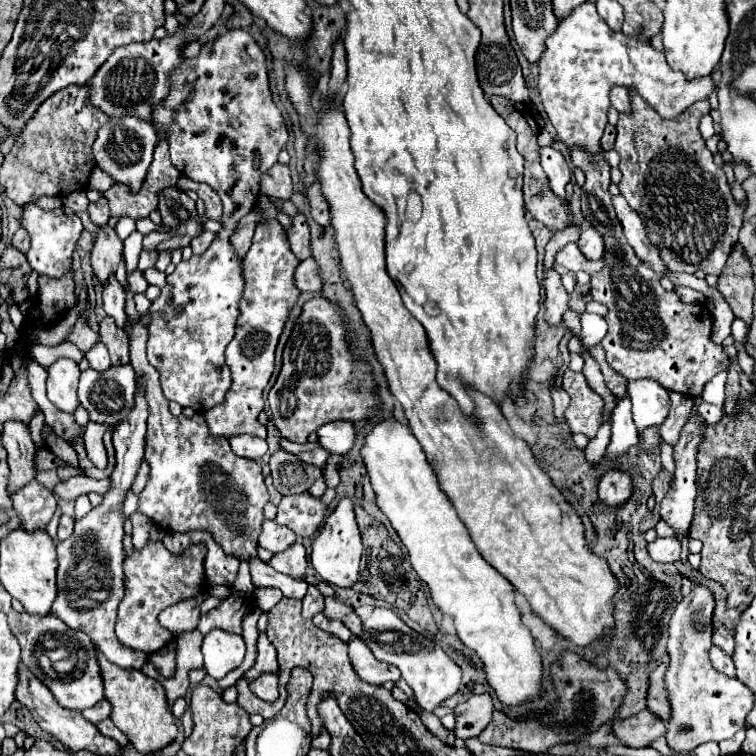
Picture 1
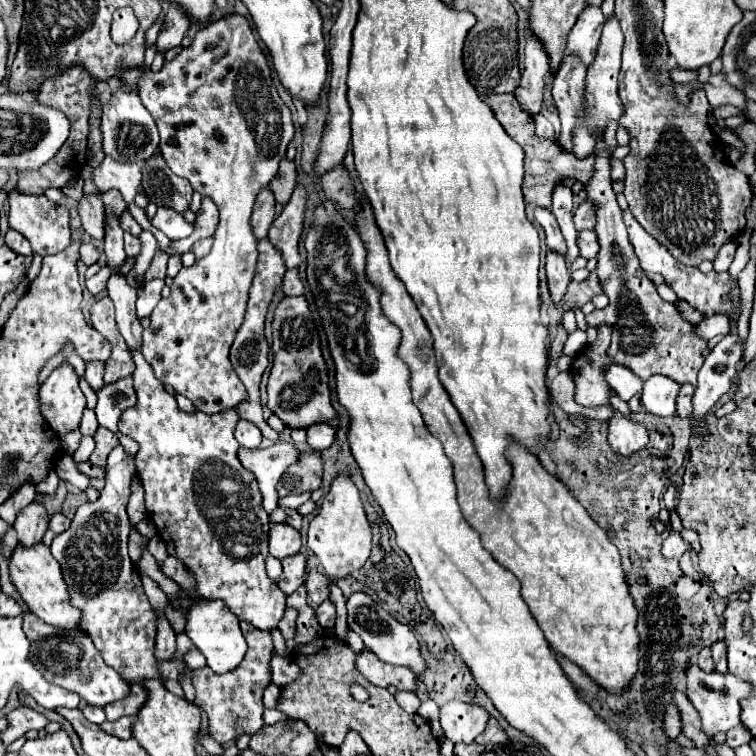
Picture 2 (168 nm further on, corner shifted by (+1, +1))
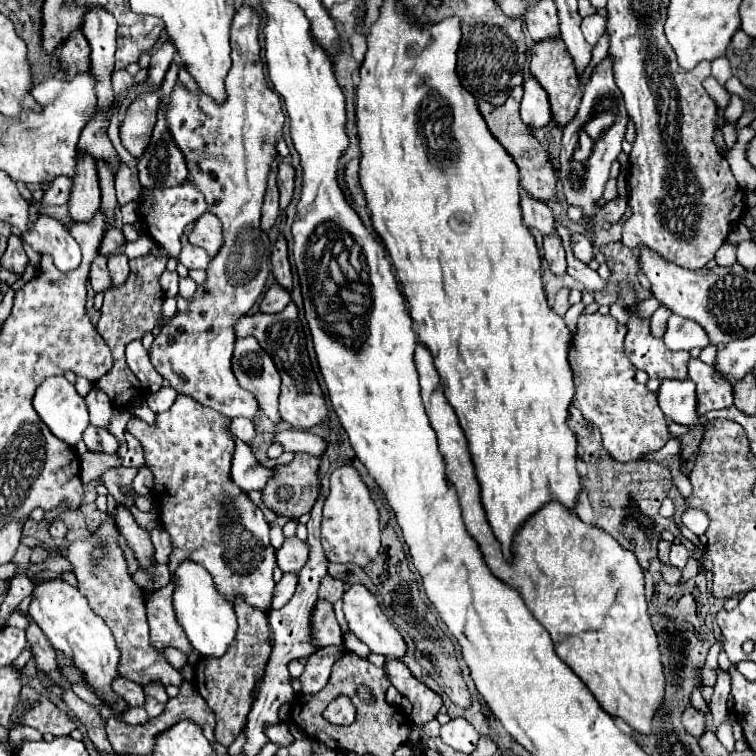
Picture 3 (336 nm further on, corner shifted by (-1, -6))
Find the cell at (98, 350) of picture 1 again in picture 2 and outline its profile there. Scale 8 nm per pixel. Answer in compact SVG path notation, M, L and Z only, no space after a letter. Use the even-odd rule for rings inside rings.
M86 363L86 381L90 383L92 389L102 387L102 377L104 377L104 363Z

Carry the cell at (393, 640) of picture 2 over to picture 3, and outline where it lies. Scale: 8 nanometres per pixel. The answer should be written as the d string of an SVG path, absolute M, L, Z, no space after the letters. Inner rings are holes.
M354 584L350 586L344 596L344 614L346 614L346 620L350 624L350 630L352 634L362 640L374 654L382 654L382 656L388 656L388 658L400 658L404 656L406 652L406 642L402 640L400 632L392 626L392 622L386 618L386 614L382 612L382 608L378 606L378 600L376 596L362 584Z

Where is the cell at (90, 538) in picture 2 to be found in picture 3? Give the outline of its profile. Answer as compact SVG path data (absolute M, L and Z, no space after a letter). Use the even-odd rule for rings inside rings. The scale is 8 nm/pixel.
M114 514L106 520L106 524L94 532L88 540L76 540L66 554L66 560L74 566L74 574L78 578L78 590L86 596L90 608L106 622L116 638L116 646L122 652L120 660L120 676L126 676L134 682L148 684L150 680L160 680L164 686L180 686L182 676L176 672L162 654L158 654L150 646L148 620L146 620L146 602L142 598L142 588L138 588L128 570L122 550L118 546L118 530L114 526ZM146 676L146 682L144 682Z

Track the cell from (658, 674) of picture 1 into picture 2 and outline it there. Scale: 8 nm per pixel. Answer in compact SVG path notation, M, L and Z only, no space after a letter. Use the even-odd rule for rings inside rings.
M674 691L672 699L674 699L674 703L676 703L678 711L680 711L682 735L692 739L696 743L696 747L706 747L708 745L708 737L700 731L700 717L698 717L696 709L692 707L692 703L680 691Z

